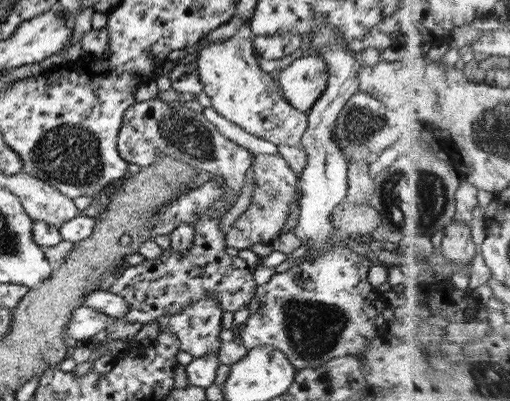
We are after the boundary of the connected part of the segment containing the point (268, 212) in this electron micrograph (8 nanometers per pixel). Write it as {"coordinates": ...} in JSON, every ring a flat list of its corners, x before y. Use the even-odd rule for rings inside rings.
{"coordinates":[[256,154,252,156,252,200,245,212,242,213,223,235,226,247,238,250,250,249,251,246,266,243,269,244,280,230,284,228,284,222,288,218,290,206,300,200,298,190,298,178,295,172,285,163,279,155]]}

